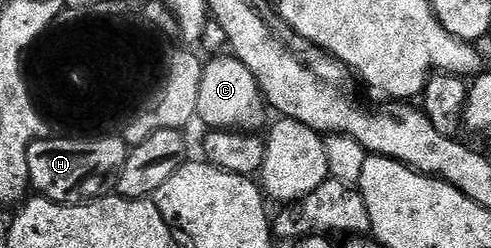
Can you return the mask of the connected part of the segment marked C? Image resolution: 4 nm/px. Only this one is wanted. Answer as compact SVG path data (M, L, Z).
M223 53L213 56L203 66L200 77L200 98L196 100L197 118L203 119L207 128L215 131L261 132L267 126L266 111L268 104L258 88L256 77L252 77L252 69L244 65L234 55Z

